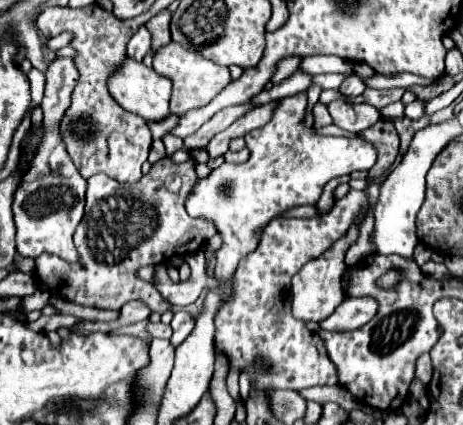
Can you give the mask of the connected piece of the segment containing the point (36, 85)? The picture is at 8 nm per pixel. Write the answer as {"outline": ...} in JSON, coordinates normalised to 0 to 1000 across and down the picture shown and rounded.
{"outline":[[[67,165],[58,184],[63,184],[63,198],[67,198],[67,259],[63,259],[63,268],[67,268],[71,254],[80,254],[89,245],[89,235],[93,235],[97,184],[93,184],[93,174],[84,165]]]}

